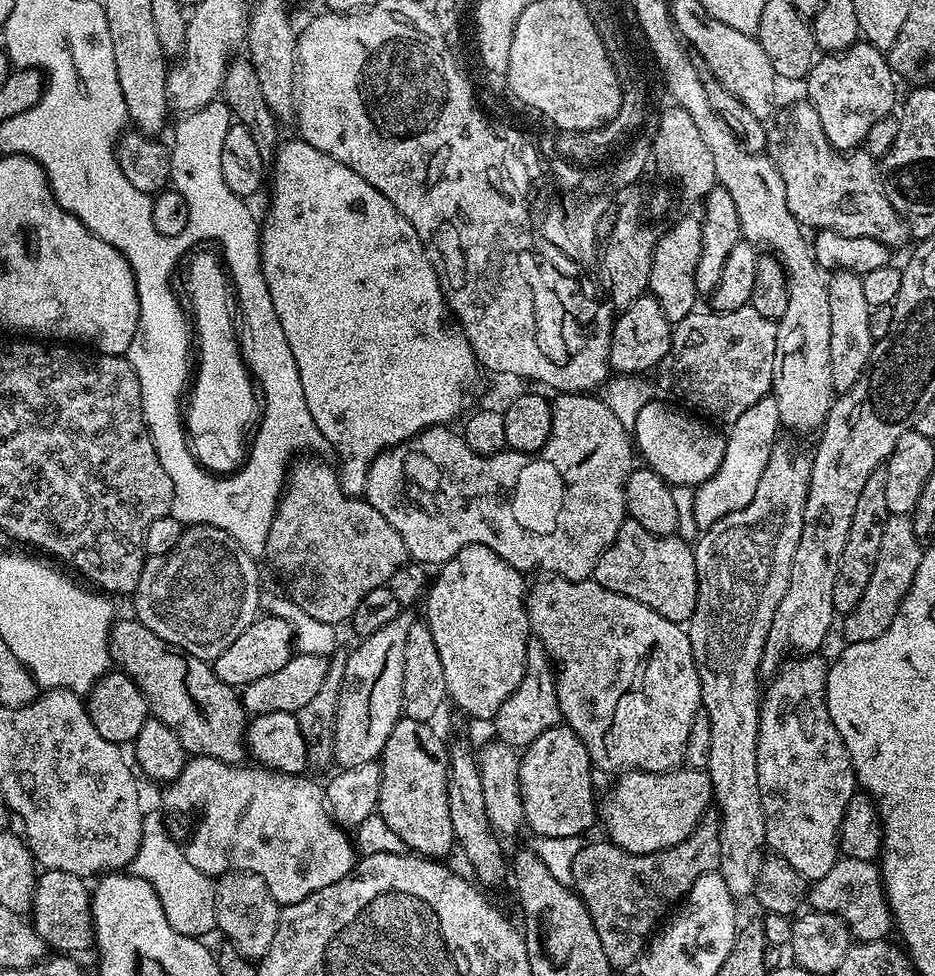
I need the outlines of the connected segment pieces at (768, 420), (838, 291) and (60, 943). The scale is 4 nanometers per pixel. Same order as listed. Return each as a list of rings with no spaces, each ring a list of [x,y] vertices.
[[[770,394],[762,397],[746,414],[731,421],[729,428],[732,429],[726,432],[725,453],[716,473],[697,484],[692,493],[694,522],[700,530],[706,530],[726,514],[750,506],[750,498],[754,498],[754,490],[758,490],[758,482],[762,482],[766,462],[777,443],[776,431],[782,428],[778,402]]]
[[[836,270],[833,276],[827,277],[828,297],[830,298],[830,366],[832,367],[832,387],[837,393],[848,392],[850,386],[864,371],[868,365],[868,356],[872,353],[873,338],[870,334],[870,314],[864,293],[862,291],[862,282],[857,273],[847,270]]]
[[[44,870],[39,873],[36,877],[36,890],[34,892],[34,898],[32,899],[32,911],[30,913],[30,923],[33,928],[35,928],[36,933],[44,939],[45,944],[48,945],[49,949],[56,950],[58,948],[59,953],[62,954],[76,954],[72,952],[84,952],[89,947],[90,949],[94,944],[94,933],[92,930],[92,893],[90,891],[89,885],[87,884],[85,877],[79,876],[78,874],[70,874],[66,870]]]

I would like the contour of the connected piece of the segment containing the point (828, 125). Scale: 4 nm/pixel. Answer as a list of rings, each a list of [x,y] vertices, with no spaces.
[[[867,42],[853,44],[839,58],[820,58],[813,63],[806,77],[807,99],[814,106],[833,148],[856,150],[867,138],[872,123],[882,119],[892,107],[897,107],[895,79],[887,55]]]

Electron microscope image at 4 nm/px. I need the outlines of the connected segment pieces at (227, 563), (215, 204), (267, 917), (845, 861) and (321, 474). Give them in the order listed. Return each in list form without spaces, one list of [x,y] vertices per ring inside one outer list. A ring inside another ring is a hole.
[[[194,524],[185,527],[181,531],[178,542],[175,544],[165,556],[150,556],[144,561],[144,568],[140,571],[138,578],[138,586],[134,593],[136,599],[135,619],[144,624],[150,630],[154,630],[154,634],[158,634],[158,638],[162,638],[166,643],[171,644],[173,648],[179,648],[180,651],[188,653],[188,655],[214,662],[230,647],[234,642],[234,638],[238,638],[238,634],[242,634],[242,630],[246,630],[246,626],[250,626],[258,619],[260,608],[260,572],[256,569],[257,561],[246,550],[242,550],[242,546],[238,542],[234,542],[234,538],[230,538],[230,534],[226,534],[226,530],[218,530],[209,524]]]
[[[215,99],[198,111],[185,113],[176,126],[176,138],[169,155],[171,185],[183,196],[186,204],[186,221],[192,224],[196,236],[228,236],[228,232],[244,232],[255,235],[250,210],[241,197],[236,196],[222,176],[221,152],[223,139],[233,121],[227,103]]]
[[[229,870],[215,881],[216,928],[224,931],[242,955],[259,958],[270,946],[276,933],[281,905],[271,896],[266,882],[256,873]]]
[[[844,856],[837,859],[834,866],[830,866],[830,870],[826,870],[826,874],[822,878],[811,881],[810,887],[806,892],[807,903],[816,912],[827,912],[839,918],[842,923],[848,927],[851,935],[860,942],[871,942],[874,940],[883,940],[891,933],[894,928],[892,914],[888,910],[888,901],[884,898],[884,886],[880,869],[873,861],[859,860],[853,856]]]
[[[304,460],[301,464],[295,463],[290,470],[290,477],[286,482],[286,491],[280,497],[280,505],[276,508],[274,518],[270,522],[270,534],[264,543],[264,552],[268,560],[272,563],[274,571],[280,575],[280,580],[284,583],[284,588],[288,591],[288,596],[294,603],[300,607],[299,611],[303,615],[314,618],[320,624],[330,624],[340,626],[340,623],[351,621],[352,615],[356,612],[356,607],[366,598],[366,594],[370,594],[370,590],[387,585],[389,578],[394,574],[394,570],[398,570],[402,565],[409,563],[410,557],[406,550],[406,542],[402,542],[402,538],[395,534],[387,534],[388,536],[380,536],[376,540],[376,524],[378,526],[384,524],[382,514],[378,514],[378,510],[374,510],[374,506],[370,506],[368,501],[363,498],[351,498],[340,489],[340,481],[337,473],[330,467],[319,464],[316,460]]]

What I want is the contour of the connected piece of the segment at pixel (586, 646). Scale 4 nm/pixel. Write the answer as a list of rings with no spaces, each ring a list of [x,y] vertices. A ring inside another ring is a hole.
[[[549,575],[548,580],[540,580],[536,585],[529,587],[526,592],[526,607],[528,610],[528,627],[531,635],[540,639],[540,644],[560,663],[561,672],[556,676],[554,699],[560,705],[560,714],[563,723],[578,734],[578,738],[586,746],[589,757],[596,760],[613,760],[620,764],[631,756],[636,756],[635,767],[645,772],[670,772],[684,759],[684,743],[690,734],[690,722],[694,722],[696,713],[701,711],[700,679],[694,662],[694,654],[690,650],[690,638],[681,625],[675,624],[659,616],[650,606],[642,606],[634,598],[626,598],[621,592],[615,592],[602,587],[595,580],[566,580],[563,576]]]

